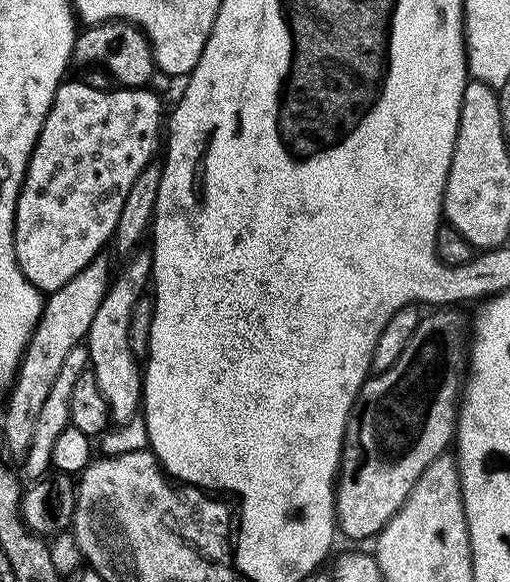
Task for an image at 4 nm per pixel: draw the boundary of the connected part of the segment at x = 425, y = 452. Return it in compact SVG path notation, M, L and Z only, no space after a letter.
M439 308L431 312L428 318L427 315L420 317L417 332L413 332L413 340L409 340L409 344L405 344L405 352L401 352L397 364L393 364L393 368L368 377L362 388L359 389L359 397L355 399L355 408L351 412L351 418L347 422L347 431L343 437L343 460L339 463L339 477L335 483L335 524L342 537L344 534L347 538L368 538L371 540L378 536L385 528L385 524L389 524L392 516L405 504L405 500L409 496L413 484L417 484L421 472L425 472L425 468L429 468L433 459L444 454L452 445L455 424L459 417L461 379L465 374L465 359L469 354L468 347L465 345L465 334L463 338L463 322L455 310L458 309Z

